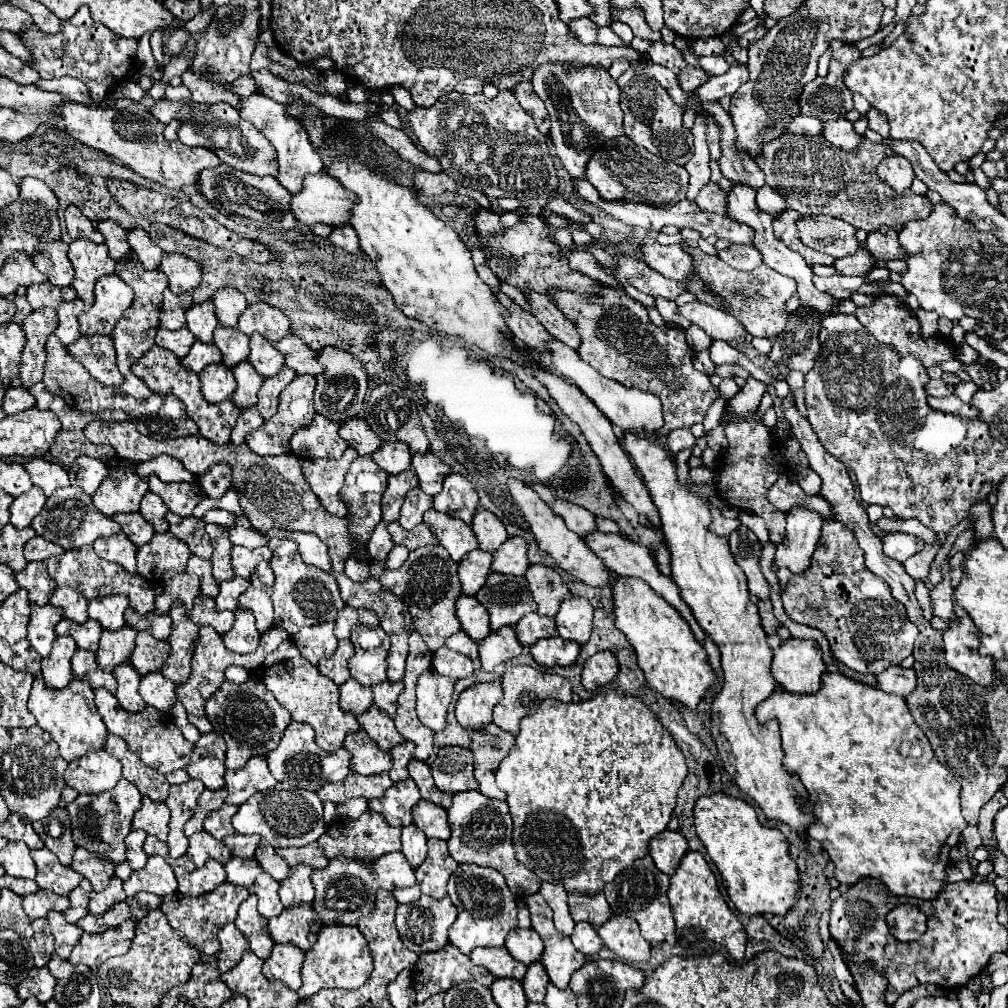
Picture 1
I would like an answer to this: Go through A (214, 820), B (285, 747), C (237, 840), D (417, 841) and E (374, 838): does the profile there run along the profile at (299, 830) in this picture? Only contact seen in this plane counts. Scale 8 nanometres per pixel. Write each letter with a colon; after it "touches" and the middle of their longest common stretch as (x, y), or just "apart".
A: touches (231, 820)
B: touches (297, 786)
C: touches (249, 834)
D: apart
E: touches (322, 833)

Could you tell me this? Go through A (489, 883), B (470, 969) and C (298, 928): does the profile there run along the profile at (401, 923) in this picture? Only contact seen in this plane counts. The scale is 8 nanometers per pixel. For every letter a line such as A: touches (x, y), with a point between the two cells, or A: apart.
A: touches (455, 918)
B: touches (434, 950)
C: apart

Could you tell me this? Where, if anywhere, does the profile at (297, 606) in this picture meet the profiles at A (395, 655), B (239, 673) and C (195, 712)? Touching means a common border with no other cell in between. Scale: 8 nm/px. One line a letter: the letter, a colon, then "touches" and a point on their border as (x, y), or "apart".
A: touches (339, 589)
B: apart
C: touches (282, 629)

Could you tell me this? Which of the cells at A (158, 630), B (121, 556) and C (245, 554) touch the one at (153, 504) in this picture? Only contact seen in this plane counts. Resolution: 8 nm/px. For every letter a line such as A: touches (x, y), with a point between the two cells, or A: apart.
A: apart
B: apart
C: apart

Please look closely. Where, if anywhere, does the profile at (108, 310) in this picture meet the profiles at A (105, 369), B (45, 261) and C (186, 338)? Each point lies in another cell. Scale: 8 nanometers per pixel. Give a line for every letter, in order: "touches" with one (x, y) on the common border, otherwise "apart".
A: touches (96, 333)
B: apart
C: apart

